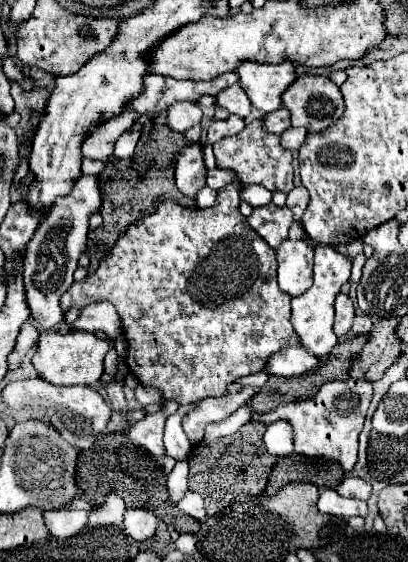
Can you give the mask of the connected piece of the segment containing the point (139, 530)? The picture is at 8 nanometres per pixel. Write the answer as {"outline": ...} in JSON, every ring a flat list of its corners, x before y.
{"outline":[[138,508,138,510,126,510,124,514,124,530,130,538,138,542,154,536,156,526,158,526,158,518,150,510]]}

